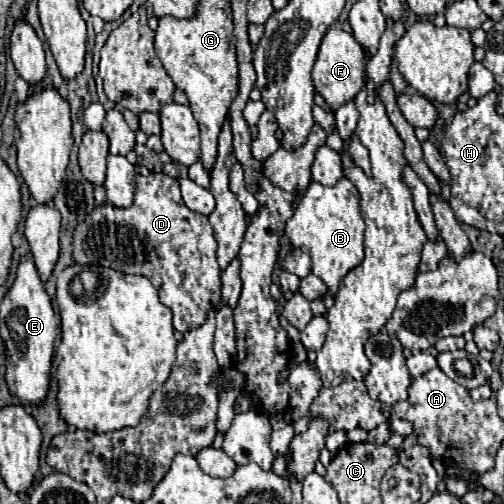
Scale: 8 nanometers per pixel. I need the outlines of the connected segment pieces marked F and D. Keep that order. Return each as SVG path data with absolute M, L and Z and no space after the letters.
M331 26L329 32L325 34L315 66L313 66L313 84L315 90L323 96L323 100L327 102L327 106L331 110L337 110L339 106L343 106L345 102L353 100L357 96L357 92L365 86L363 80L363 48L357 44L357 40L347 34L345 30L341 30L341 26Z
M163 172L137 176L133 206L97 206L73 232L77 264L101 264L147 276L159 290L161 302L173 310L173 326L179 332L199 328L207 312L221 306L221 268L217 268L215 250L217 242L207 216L191 212L183 204L179 182Z

